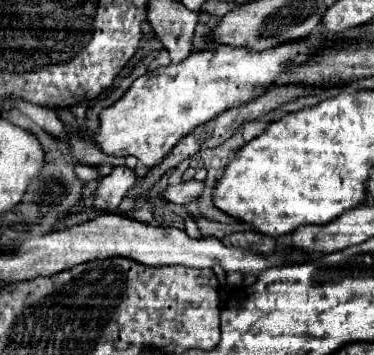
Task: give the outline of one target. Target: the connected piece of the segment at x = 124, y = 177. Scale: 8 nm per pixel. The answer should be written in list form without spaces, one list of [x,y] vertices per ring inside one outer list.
[[[117,166],[109,176],[105,176],[95,190],[95,208],[107,208],[117,212],[125,194],[135,186],[137,174],[127,166]]]

